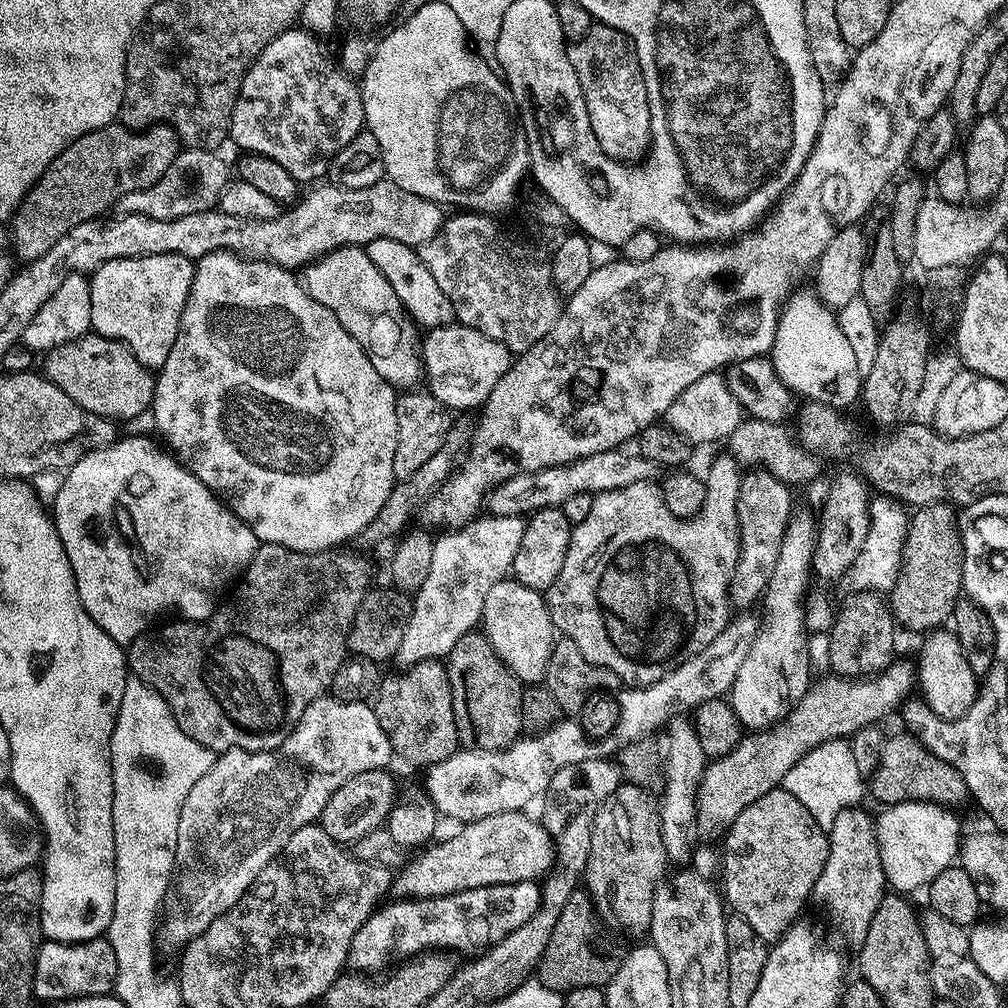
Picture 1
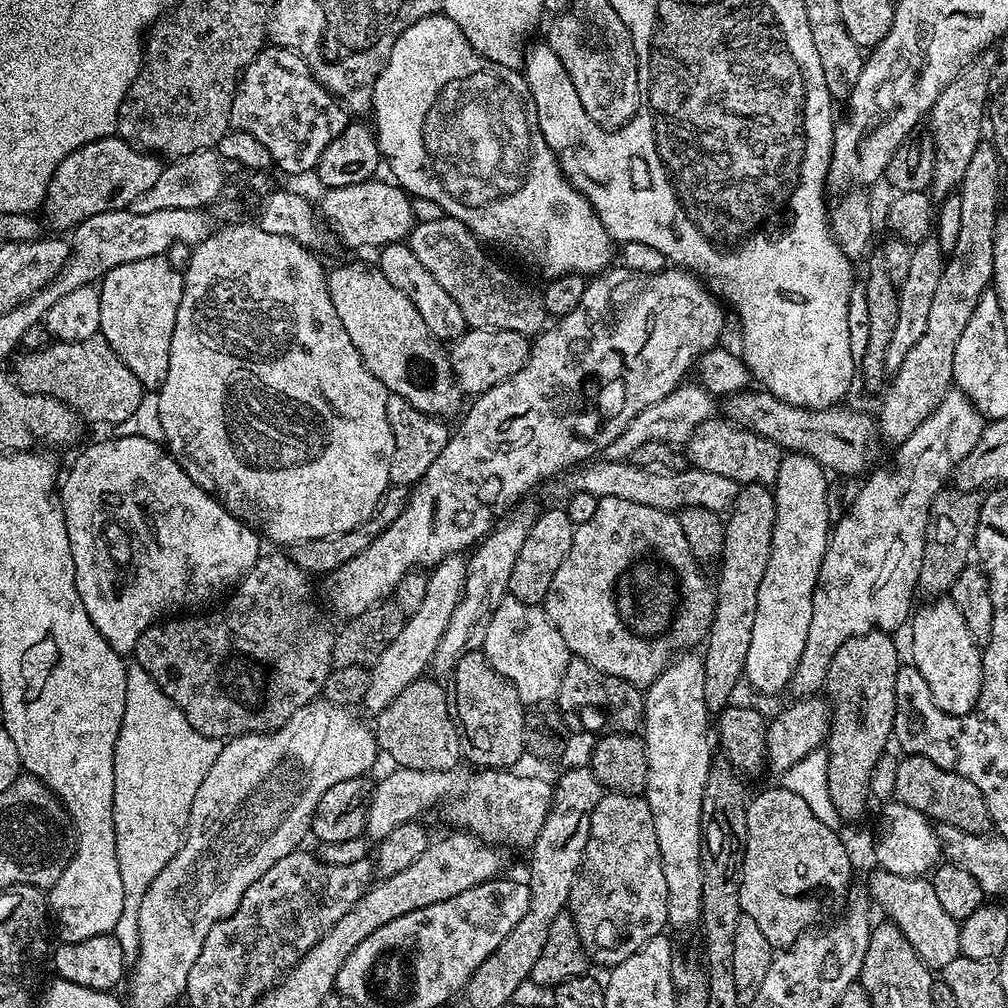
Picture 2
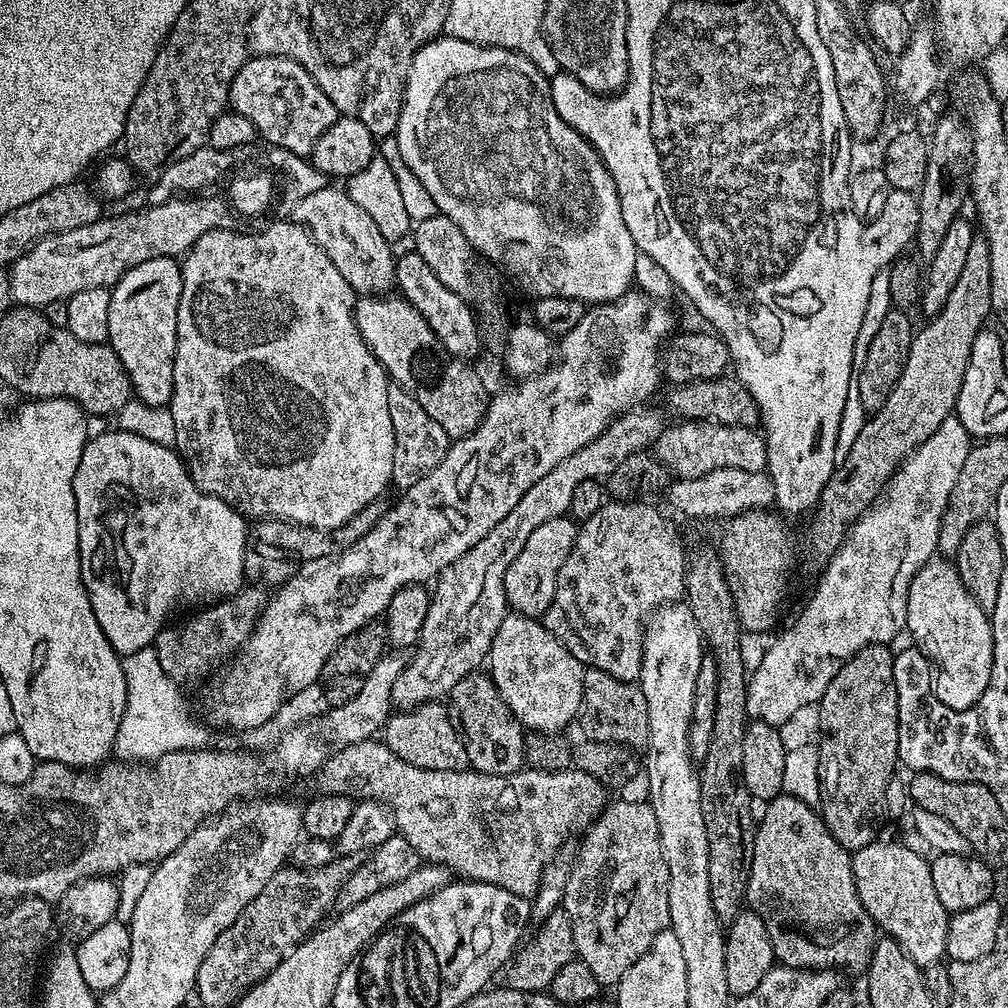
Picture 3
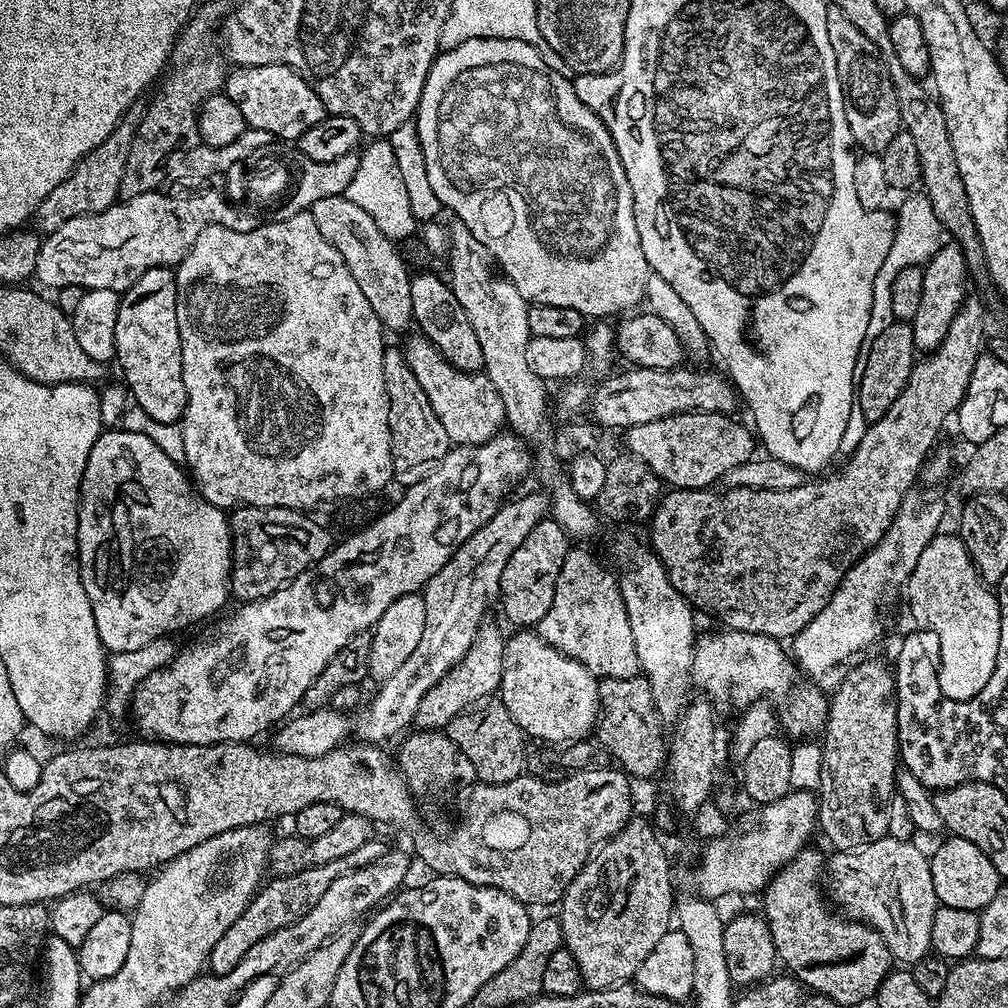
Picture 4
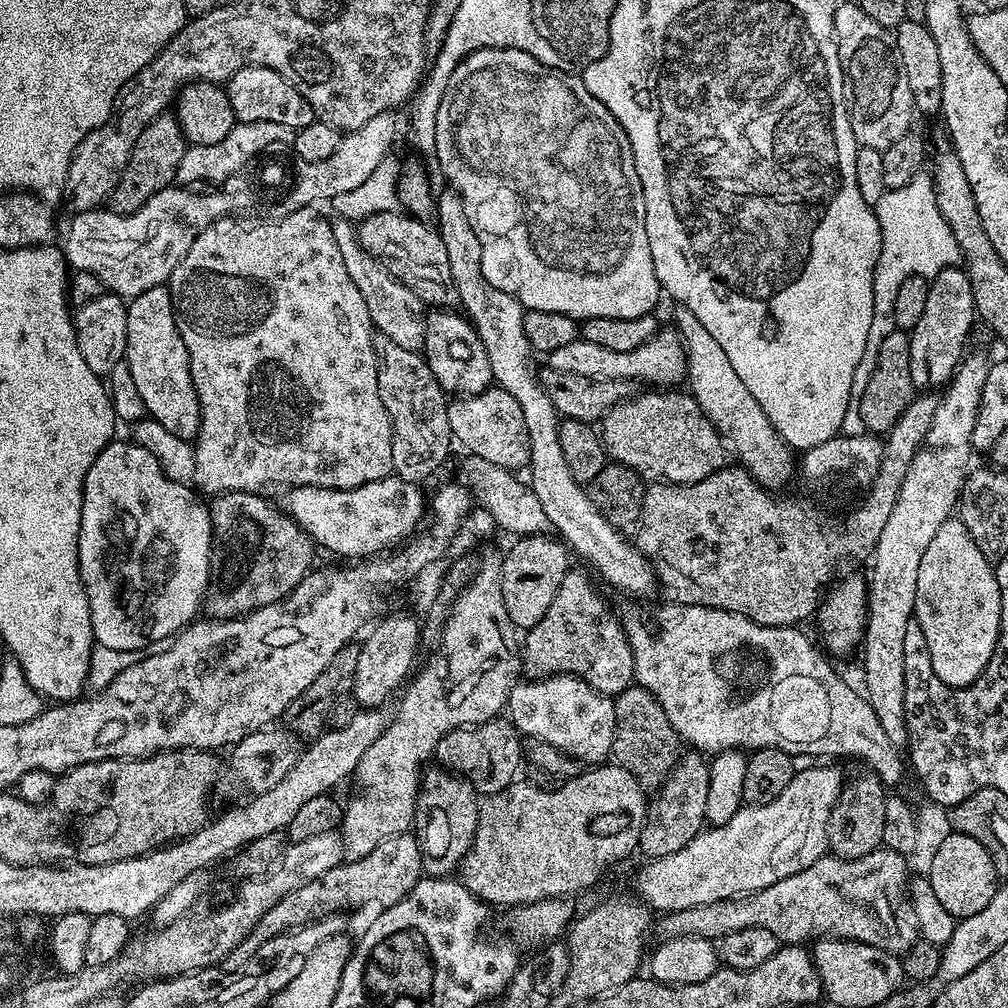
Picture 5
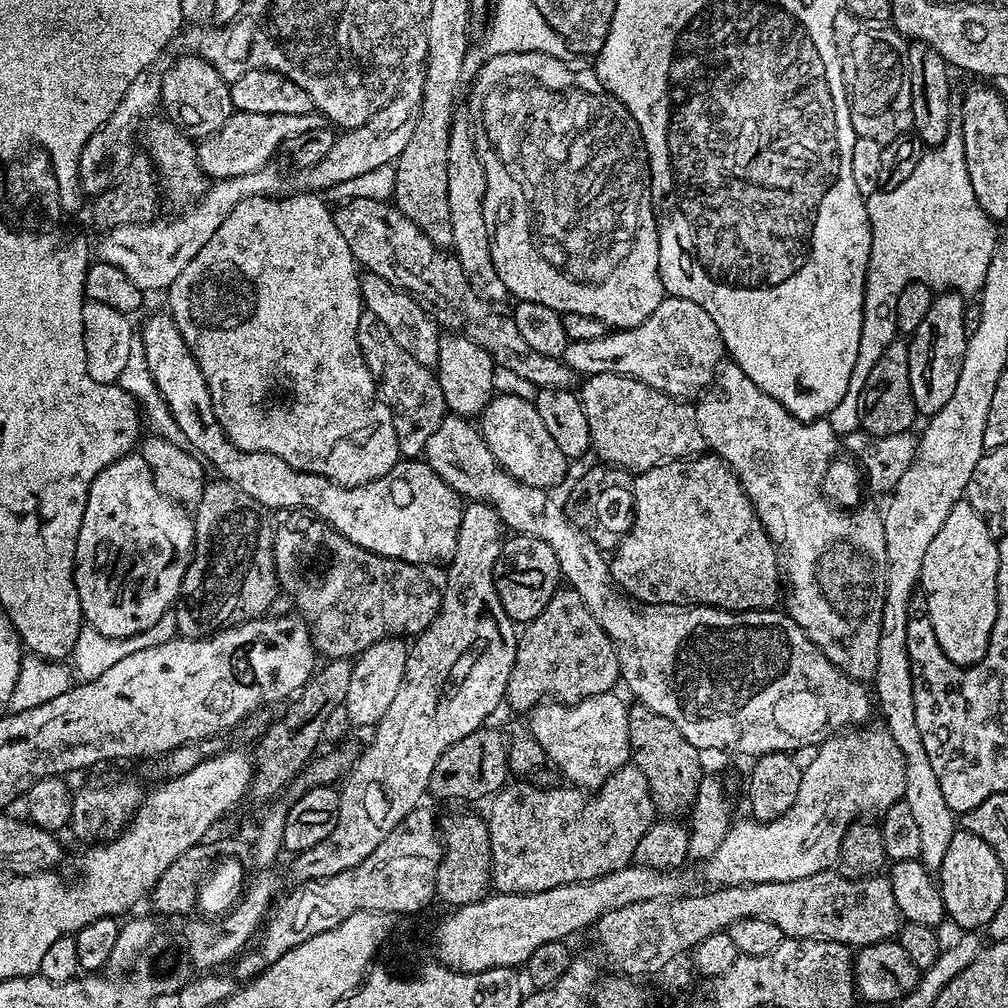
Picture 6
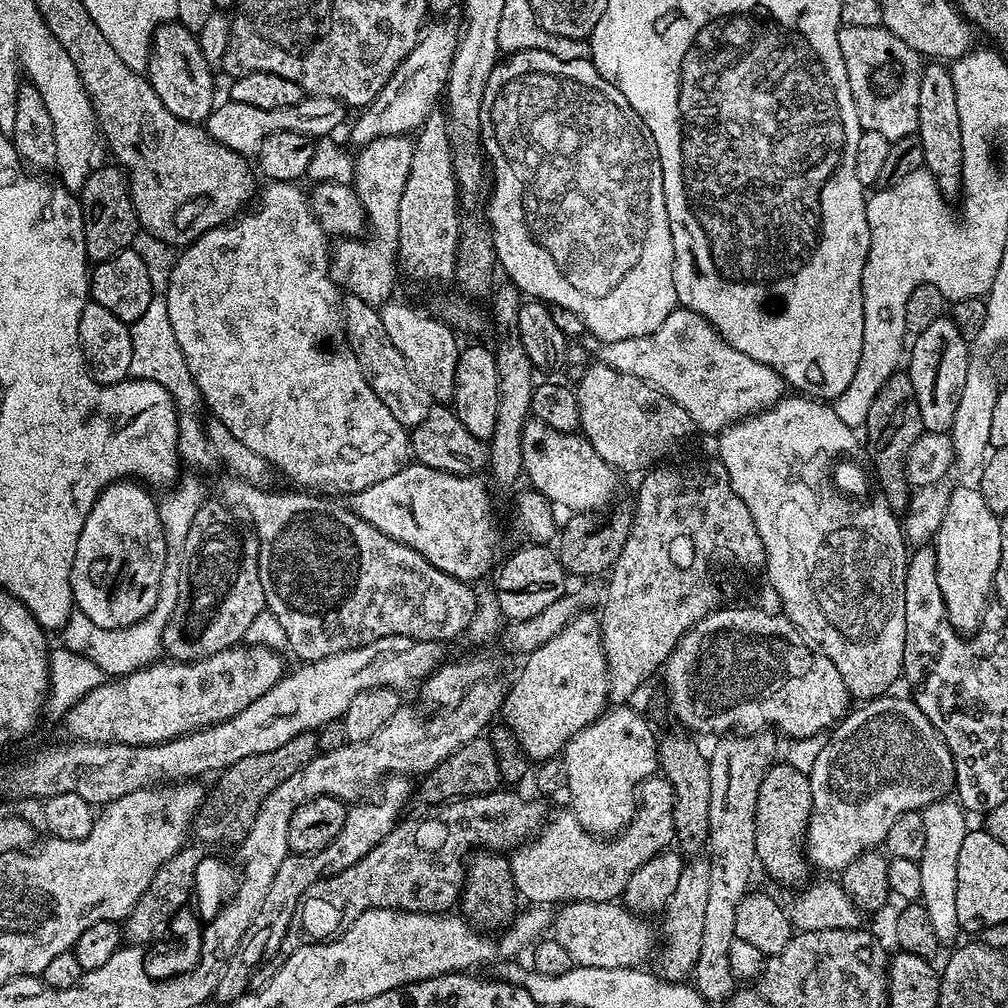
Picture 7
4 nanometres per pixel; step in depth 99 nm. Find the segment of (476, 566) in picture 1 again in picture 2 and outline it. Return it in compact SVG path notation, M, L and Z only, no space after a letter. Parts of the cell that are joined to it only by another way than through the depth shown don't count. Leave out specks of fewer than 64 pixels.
M458 555L446 558L428 572L426 598L422 598L418 610L405 619L398 638L386 646L382 658L378 658L378 662L371 666L370 690L366 690L363 711L375 714L386 710L386 706L390 706L390 702L394 702L394 698L398 698L398 694L410 686L410 682L421 679L429 671L438 650L438 642L442 642L442 634L446 634L446 626L450 626L450 614L454 614L454 608L458 606L460 595L464 592L467 569L465 557Z

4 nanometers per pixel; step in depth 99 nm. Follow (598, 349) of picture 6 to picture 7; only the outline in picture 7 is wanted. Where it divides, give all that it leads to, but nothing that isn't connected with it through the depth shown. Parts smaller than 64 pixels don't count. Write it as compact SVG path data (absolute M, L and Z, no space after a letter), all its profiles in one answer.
M677 306L650 334L642 338L622 338L622 342L610 342L601 347L599 359L609 364L614 370L622 374L634 374L634 378L642 378L650 386L654 386L662 394L666 394L686 414L690 414L693 425L704 432L719 434L732 424L739 424L755 412L762 412L765 408L772 408L786 395L784 377L779 376L770 366L734 350L718 334L718 330L706 318L702 318L694 310Z

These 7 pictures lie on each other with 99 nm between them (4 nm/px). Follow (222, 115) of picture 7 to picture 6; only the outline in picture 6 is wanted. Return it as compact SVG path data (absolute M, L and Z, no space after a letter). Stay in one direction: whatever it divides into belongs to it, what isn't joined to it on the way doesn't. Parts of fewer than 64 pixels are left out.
M233 111L231 118L210 138L196 144L196 157L205 177L213 181L234 178L244 174L254 174L274 160L284 147L284 141L306 134L306 130L325 127L323 116L315 111L306 114L246 114Z

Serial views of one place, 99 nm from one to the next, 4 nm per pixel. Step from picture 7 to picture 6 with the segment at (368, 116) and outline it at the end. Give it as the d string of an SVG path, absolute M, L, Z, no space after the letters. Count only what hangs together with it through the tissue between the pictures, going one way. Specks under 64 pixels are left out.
M412 65L403 72L394 94L386 106L380 107L362 126L341 131L326 157L317 166L299 169L294 186L297 191L321 193L340 183L366 174L382 165L392 164L400 156L403 147L410 142L414 122L417 121L424 93L424 72L419 65Z

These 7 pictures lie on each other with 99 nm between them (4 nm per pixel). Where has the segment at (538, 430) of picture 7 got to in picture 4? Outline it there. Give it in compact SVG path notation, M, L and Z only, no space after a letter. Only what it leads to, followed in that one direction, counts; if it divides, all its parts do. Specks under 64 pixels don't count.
M413 334L402 344L402 351L410 370L414 370L414 378L418 378L418 386L426 390L426 398L430 406L434 406L434 414L438 414L438 422L442 422L453 445L482 444L501 435L506 424L504 403L494 390L494 382L490 382L483 371L458 370L453 364L446 362L446 358L442 358L434 342L419 334Z

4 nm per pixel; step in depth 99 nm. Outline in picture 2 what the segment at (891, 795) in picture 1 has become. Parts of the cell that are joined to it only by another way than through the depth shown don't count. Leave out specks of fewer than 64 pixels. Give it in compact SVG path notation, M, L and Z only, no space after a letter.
M905 755L898 759L898 774L894 774L892 795L895 803L910 806L910 810L918 810L936 824L958 826L958 830L979 836L993 831L990 810L986 806L986 798L982 798L982 790L978 790L970 778L962 778L962 774L934 766L930 758Z

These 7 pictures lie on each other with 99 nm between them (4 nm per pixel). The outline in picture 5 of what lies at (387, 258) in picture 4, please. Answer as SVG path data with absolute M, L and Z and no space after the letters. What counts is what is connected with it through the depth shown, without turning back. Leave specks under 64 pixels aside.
M336 218L331 221L331 225L334 230L334 242L338 242L338 250L342 254L342 262L346 262L346 274L350 274L354 286L358 286L358 291L361 292L362 299L366 302L366 310L370 310L373 329L376 332L386 334L386 338L390 338L390 342L398 342L398 346L406 346L406 350L420 352L423 349L424 335L426 334L426 326L424 325L426 305L424 301L418 298L418 294L411 292L405 284L398 282L394 278L394 274L390 274L390 270L386 270L386 266L379 264L360 245L360 233L353 221Z

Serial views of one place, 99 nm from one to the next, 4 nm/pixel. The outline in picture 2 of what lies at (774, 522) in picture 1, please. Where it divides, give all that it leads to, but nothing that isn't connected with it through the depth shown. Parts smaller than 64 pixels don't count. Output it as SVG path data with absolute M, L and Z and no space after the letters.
M745 484L737 491L736 500L724 520L724 551L718 561L720 577L714 580L716 605L702 651L706 706L712 714L729 707L728 695L744 676L750 634L754 634L754 613L758 611L758 586L762 586L762 574L766 574L770 562L775 513L776 497L771 487Z

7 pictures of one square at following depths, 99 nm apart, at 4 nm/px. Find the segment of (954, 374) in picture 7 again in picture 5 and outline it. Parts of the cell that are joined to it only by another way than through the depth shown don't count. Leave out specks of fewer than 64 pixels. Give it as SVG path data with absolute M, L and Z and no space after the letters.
M963 267L943 268L938 275L931 277L922 318L918 318L918 326L910 330L910 378L913 389L940 390L951 381L966 355L964 347L969 347L972 323L977 318L974 290Z

